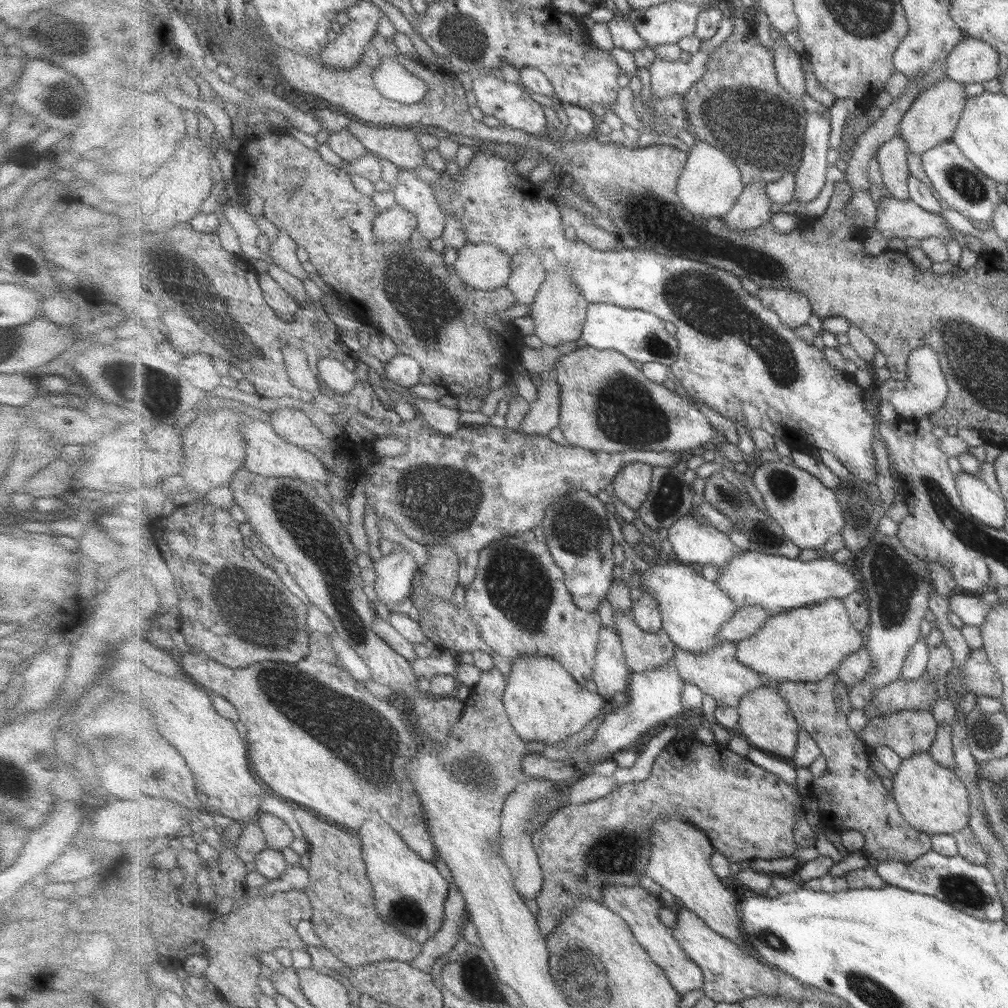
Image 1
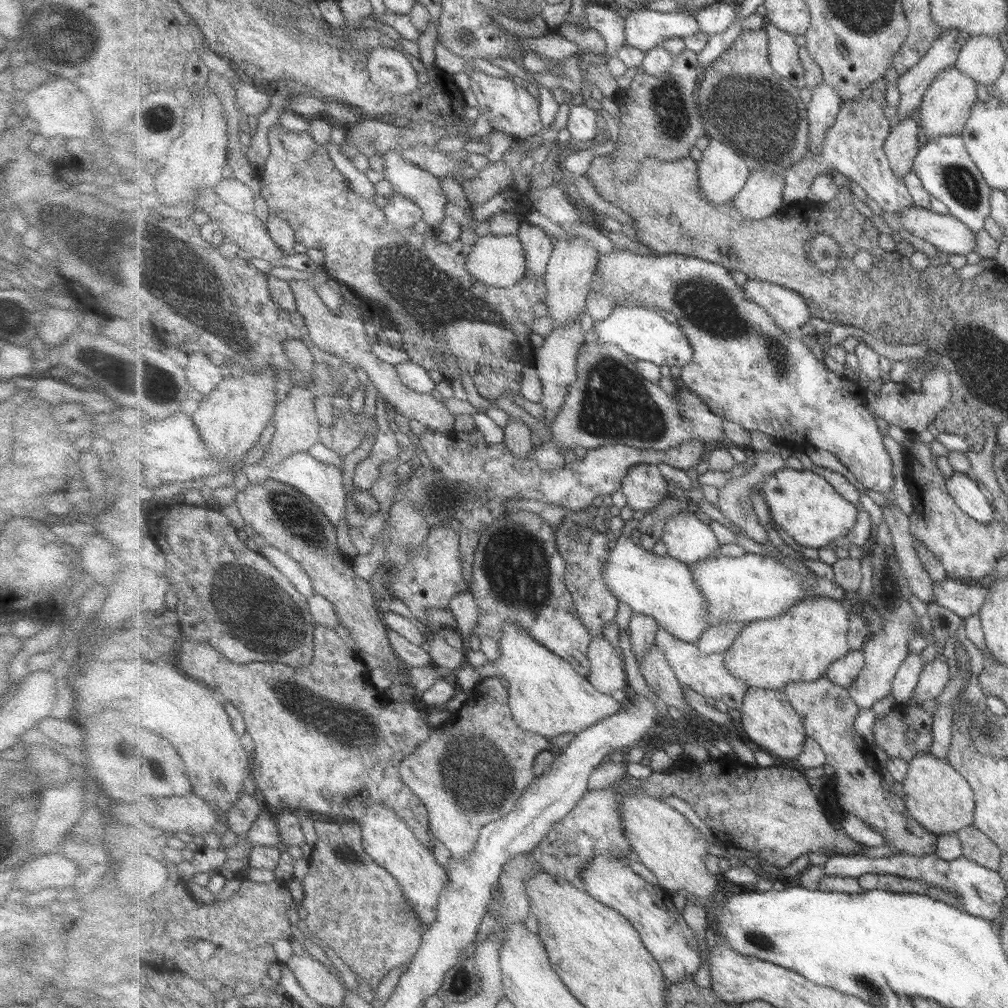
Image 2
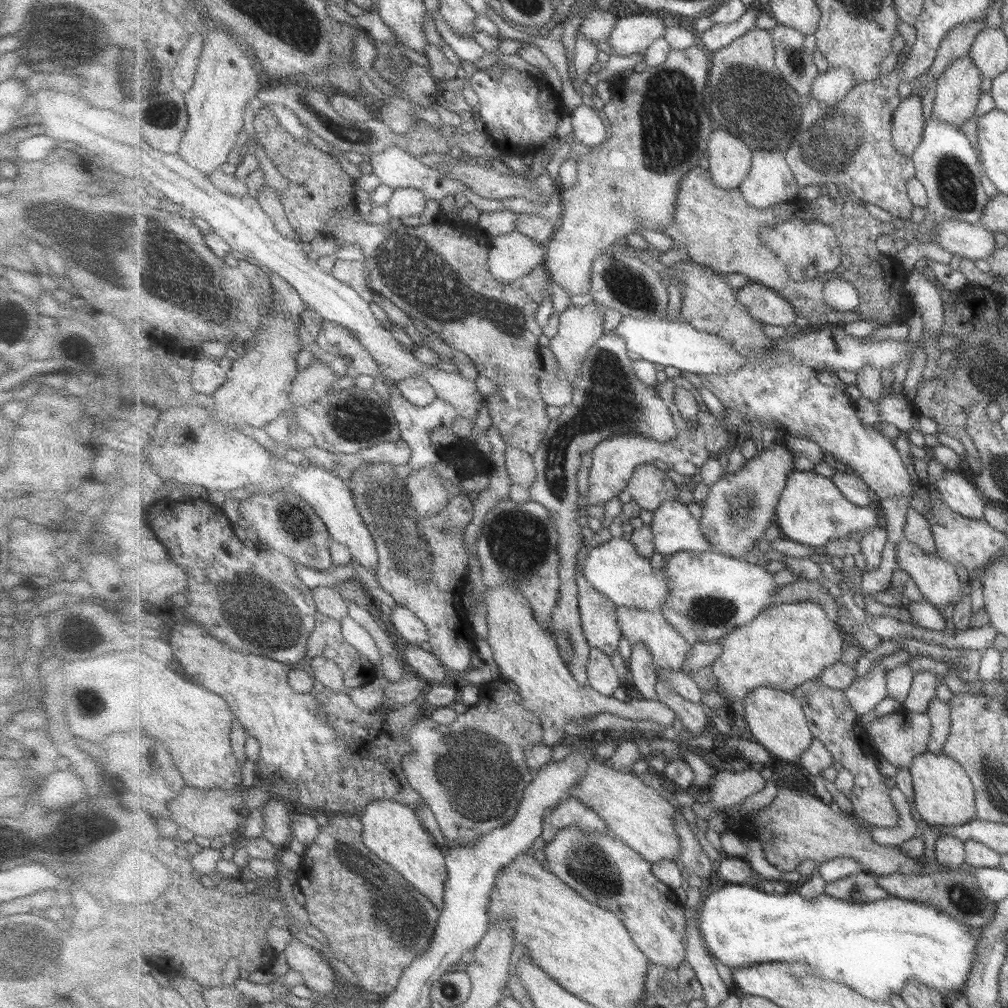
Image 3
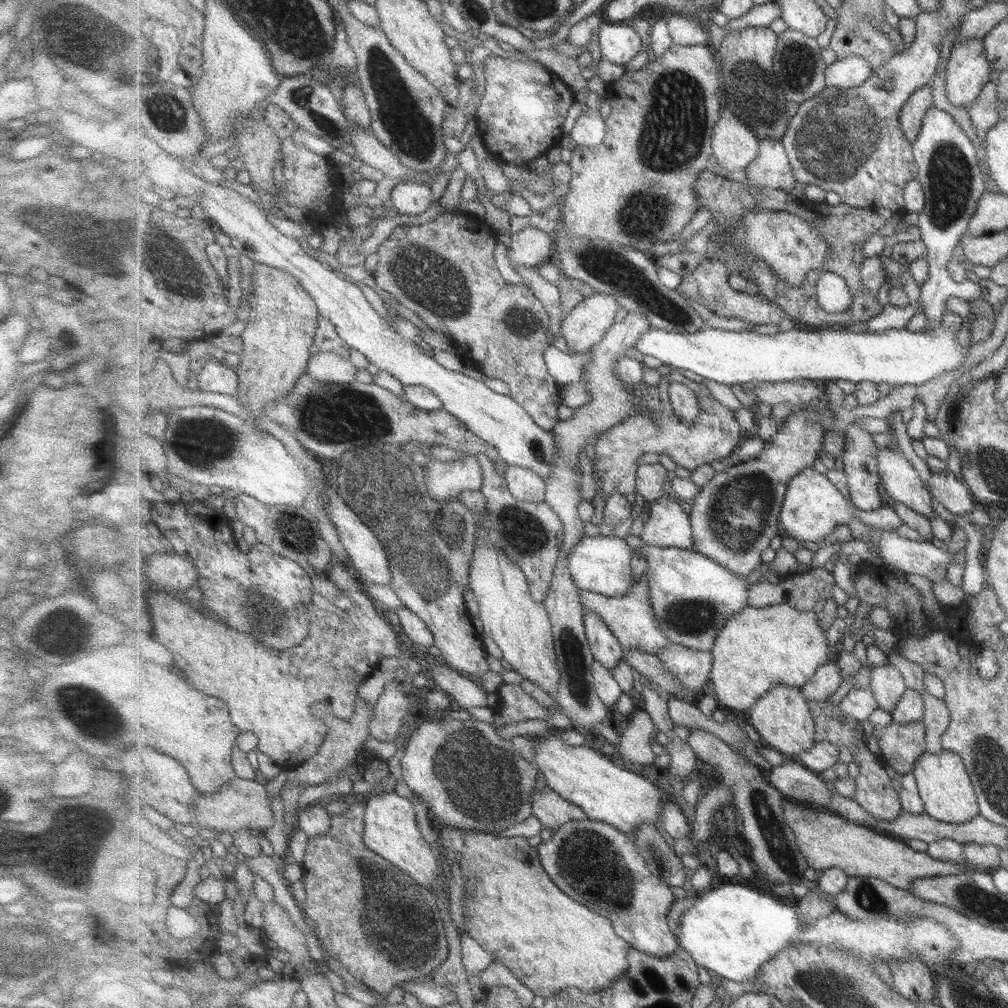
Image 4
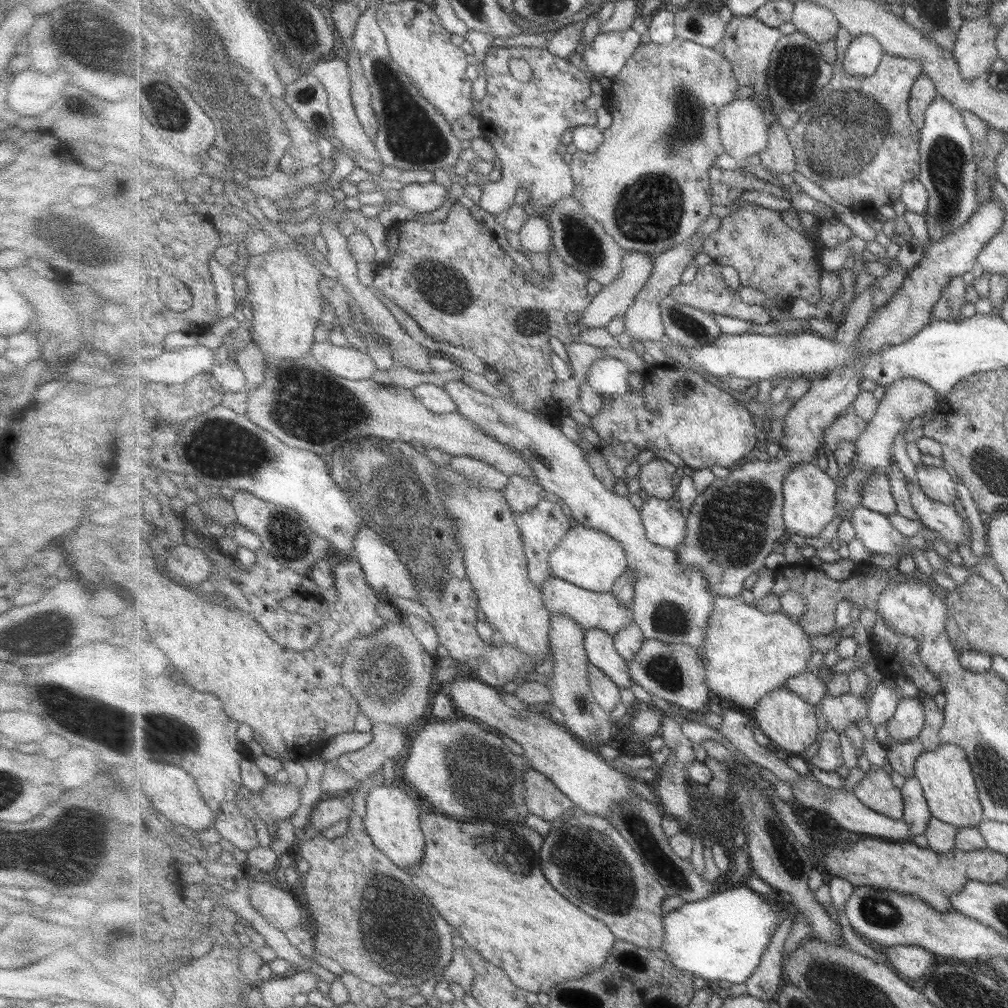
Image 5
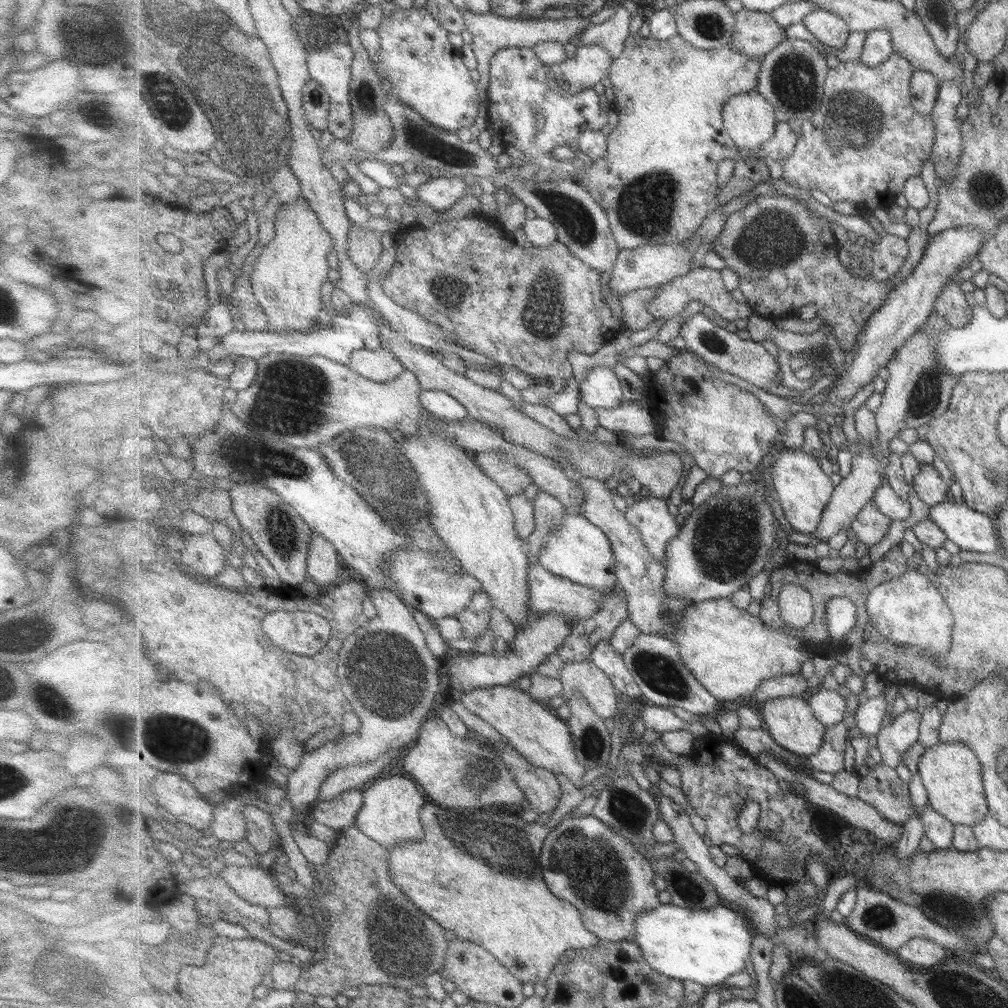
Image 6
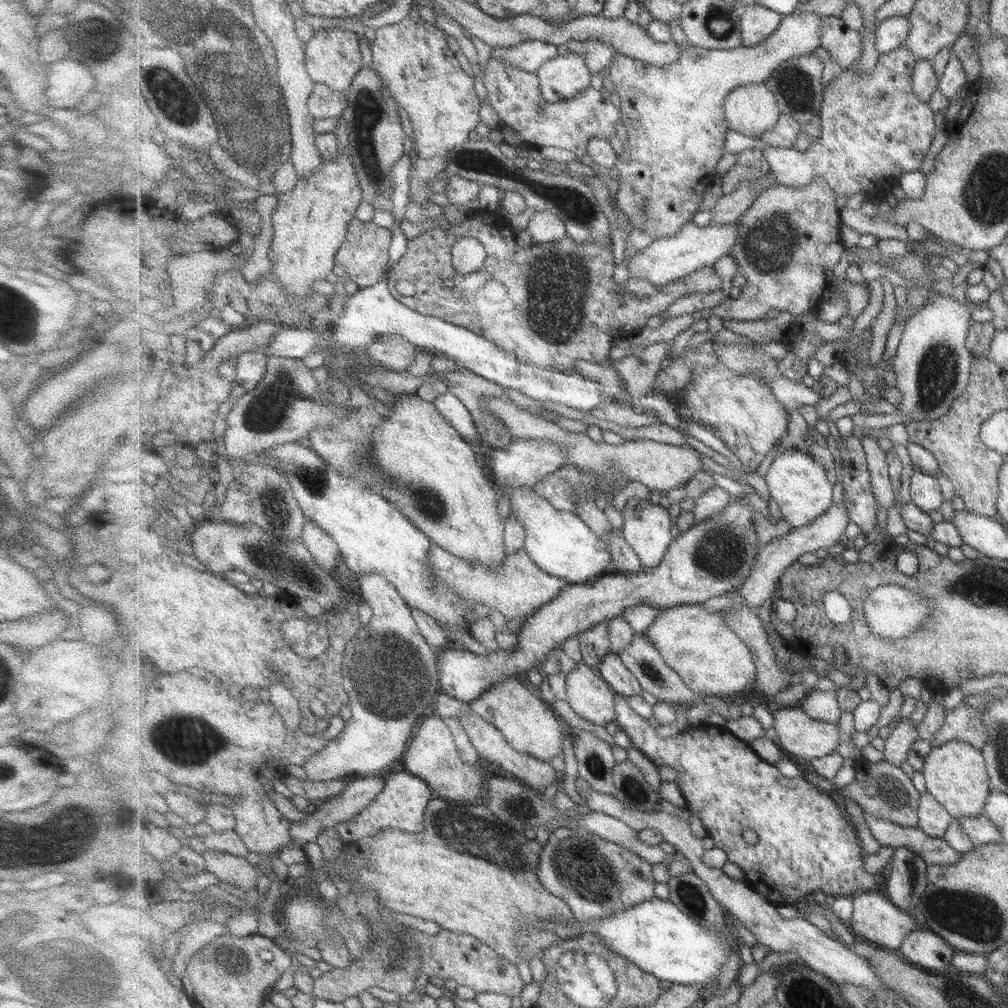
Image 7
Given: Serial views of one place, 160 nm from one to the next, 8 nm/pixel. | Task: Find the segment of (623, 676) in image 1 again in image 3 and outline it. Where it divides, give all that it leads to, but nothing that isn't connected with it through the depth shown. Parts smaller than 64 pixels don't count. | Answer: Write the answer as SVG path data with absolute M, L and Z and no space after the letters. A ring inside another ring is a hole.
M592 648L590 652L590 664L588 665L589 687L607 697L613 697L617 688L623 687L612 657L605 650Z

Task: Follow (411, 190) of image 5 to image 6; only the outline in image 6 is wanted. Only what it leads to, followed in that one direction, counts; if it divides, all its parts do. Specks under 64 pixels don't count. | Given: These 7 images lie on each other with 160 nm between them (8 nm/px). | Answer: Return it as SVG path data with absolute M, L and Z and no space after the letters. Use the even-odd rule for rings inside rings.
M442 176L429 178L415 189L417 200L432 208L437 215L448 211L455 202L469 194L470 186L463 177Z

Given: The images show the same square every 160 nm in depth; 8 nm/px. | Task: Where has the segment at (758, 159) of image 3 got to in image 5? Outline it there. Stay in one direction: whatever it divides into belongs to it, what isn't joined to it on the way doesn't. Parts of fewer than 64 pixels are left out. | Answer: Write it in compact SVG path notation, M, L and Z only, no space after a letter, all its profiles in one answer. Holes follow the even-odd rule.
M773 121L770 125L770 142L757 157L762 158L763 166L773 175L796 171L796 154L787 129L780 121Z

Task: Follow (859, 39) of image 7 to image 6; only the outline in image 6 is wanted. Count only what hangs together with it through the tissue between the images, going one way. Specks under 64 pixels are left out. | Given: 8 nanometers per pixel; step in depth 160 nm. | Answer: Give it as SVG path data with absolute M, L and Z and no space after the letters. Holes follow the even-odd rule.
M821 8L807 15L803 24L813 36L831 49L843 48L851 33L847 22Z

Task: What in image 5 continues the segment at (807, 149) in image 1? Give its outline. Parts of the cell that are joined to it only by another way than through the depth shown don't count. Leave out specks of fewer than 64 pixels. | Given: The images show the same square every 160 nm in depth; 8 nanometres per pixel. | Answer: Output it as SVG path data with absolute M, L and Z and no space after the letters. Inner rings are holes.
M874 36L854 37L845 51L843 69L855 76L871 76L877 72L885 55L885 49Z

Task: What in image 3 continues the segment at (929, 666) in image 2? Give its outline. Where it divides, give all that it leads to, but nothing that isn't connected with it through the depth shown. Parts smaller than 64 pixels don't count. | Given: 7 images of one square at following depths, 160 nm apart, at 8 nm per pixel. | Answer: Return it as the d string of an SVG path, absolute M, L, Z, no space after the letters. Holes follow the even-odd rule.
M929 670L916 673L914 676L914 685L906 702L901 704L901 708L905 708L909 712L926 714L929 706L931 706L931 702L936 700L937 679L940 679L938 674Z

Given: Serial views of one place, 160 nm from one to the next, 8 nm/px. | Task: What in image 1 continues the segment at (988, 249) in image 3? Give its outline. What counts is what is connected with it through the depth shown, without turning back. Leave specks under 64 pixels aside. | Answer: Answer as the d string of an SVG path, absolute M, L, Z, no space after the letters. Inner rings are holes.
M883 197L877 208L875 229L886 238L914 238L923 241L937 238L945 243L953 240L953 232L945 218L919 206L910 199Z

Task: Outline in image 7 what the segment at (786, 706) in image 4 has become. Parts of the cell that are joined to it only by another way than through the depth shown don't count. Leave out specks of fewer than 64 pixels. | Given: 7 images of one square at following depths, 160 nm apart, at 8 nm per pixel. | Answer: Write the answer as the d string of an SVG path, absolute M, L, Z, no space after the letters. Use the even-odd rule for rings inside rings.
M801 707L773 709L778 745L787 754L807 760L837 753L842 736L834 723L811 718Z

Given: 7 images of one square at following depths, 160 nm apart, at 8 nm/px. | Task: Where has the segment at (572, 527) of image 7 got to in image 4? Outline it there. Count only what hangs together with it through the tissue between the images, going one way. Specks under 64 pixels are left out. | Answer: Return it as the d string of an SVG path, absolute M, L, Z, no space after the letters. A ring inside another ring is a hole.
M588 536L574 548L569 556L569 569L575 584L586 590L608 597L620 597L630 592L637 584L633 573L634 551L624 538L615 536Z

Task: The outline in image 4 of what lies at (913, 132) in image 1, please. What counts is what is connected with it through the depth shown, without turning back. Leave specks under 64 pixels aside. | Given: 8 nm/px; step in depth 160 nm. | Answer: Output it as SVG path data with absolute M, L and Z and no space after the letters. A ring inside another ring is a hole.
M965 39L953 44L947 59L945 88L949 102L967 108L982 93L993 72L983 39Z

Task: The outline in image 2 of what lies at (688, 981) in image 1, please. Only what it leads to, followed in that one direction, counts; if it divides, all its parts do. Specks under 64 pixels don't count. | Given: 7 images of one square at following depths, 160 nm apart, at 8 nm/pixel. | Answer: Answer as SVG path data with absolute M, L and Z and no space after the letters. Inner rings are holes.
M609 853L595 857L582 870L583 889L605 906L626 915L634 923L647 950L651 951L662 966L667 983L686 981L687 978L692 978L701 966L701 952L696 934L687 924L686 918L683 918L682 912L670 905L670 893L658 884L641 878L629 866L630 860L631 858L616 857Z

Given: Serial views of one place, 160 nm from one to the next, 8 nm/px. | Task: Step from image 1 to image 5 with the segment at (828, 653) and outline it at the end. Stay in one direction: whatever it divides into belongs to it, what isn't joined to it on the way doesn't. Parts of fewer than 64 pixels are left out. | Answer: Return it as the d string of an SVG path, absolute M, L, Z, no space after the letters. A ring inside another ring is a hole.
M717 596L702 648L707 687L720 699L730 700L745 711L753 711L767 694L785 687L790 678L807 672L809 658L815 652L809 642L809 634L801 623L795 622L794 618L791 619L781 611L767 614L766 611L759 610L755 603L745 604L740 596Z

